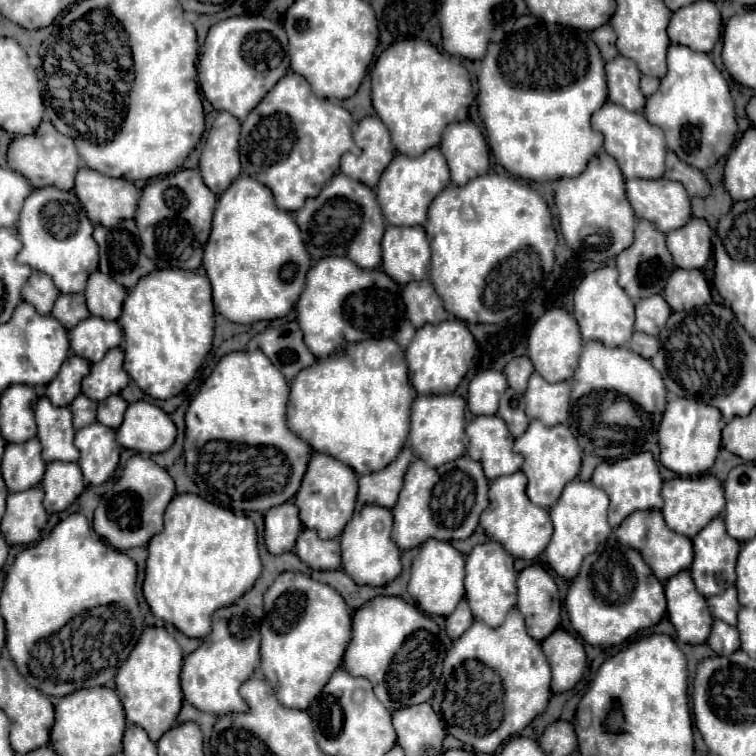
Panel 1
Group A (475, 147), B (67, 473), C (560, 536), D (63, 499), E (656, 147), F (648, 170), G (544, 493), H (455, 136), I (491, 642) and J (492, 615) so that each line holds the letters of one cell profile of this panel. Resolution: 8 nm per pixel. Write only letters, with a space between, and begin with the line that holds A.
A H
B D
C
E F
G
I
J

